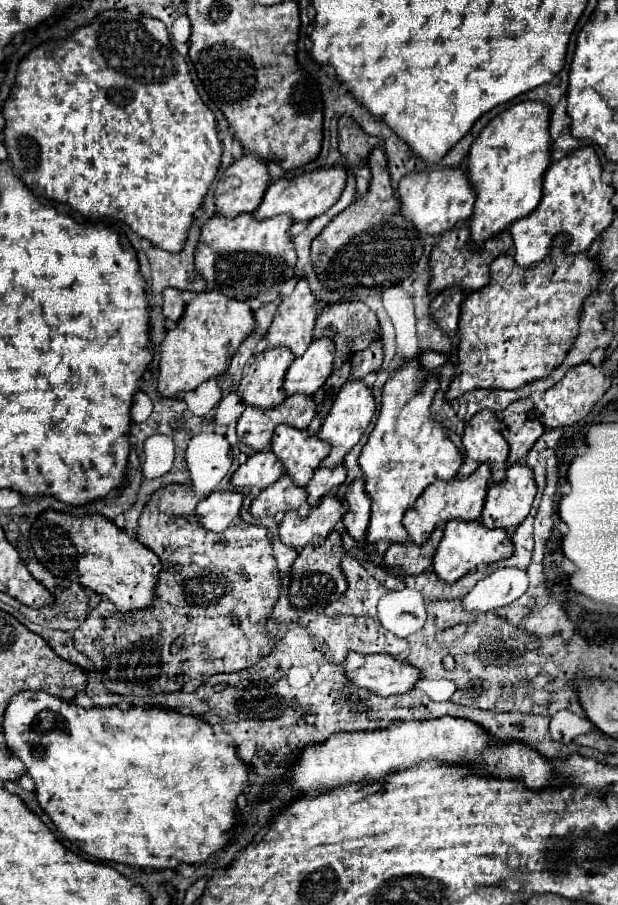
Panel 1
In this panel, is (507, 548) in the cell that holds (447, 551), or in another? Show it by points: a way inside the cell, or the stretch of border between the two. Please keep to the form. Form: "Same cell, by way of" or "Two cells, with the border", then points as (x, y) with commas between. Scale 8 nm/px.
Same cell, by way of (445, 545), (493, 555)

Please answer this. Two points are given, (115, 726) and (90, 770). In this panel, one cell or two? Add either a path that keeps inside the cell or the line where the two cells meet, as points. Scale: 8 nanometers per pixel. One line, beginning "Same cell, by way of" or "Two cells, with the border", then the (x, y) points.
Same cell, by way of (90, 742)

